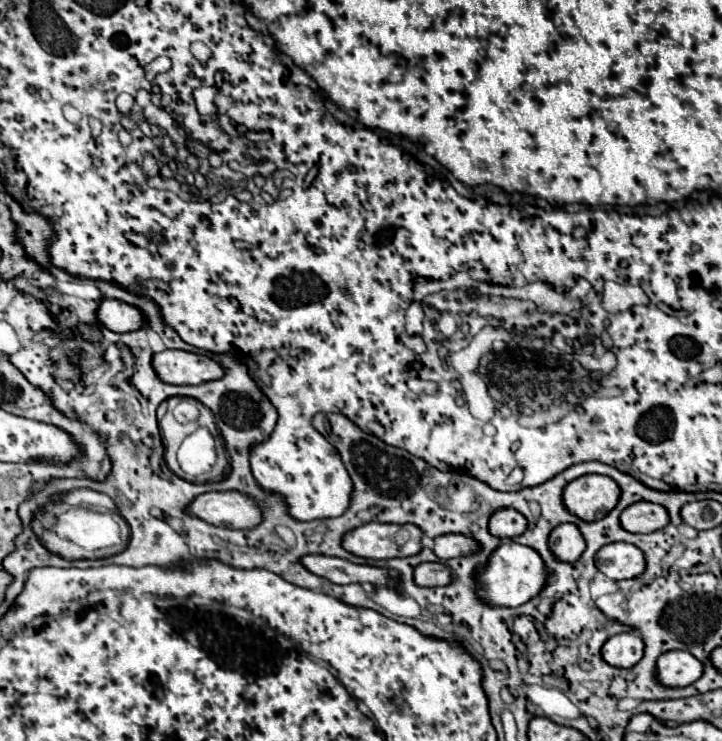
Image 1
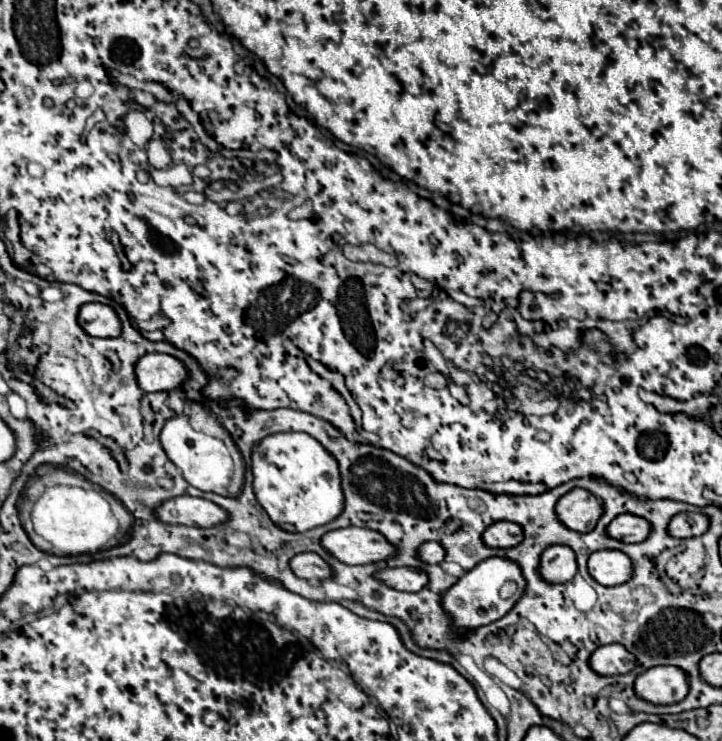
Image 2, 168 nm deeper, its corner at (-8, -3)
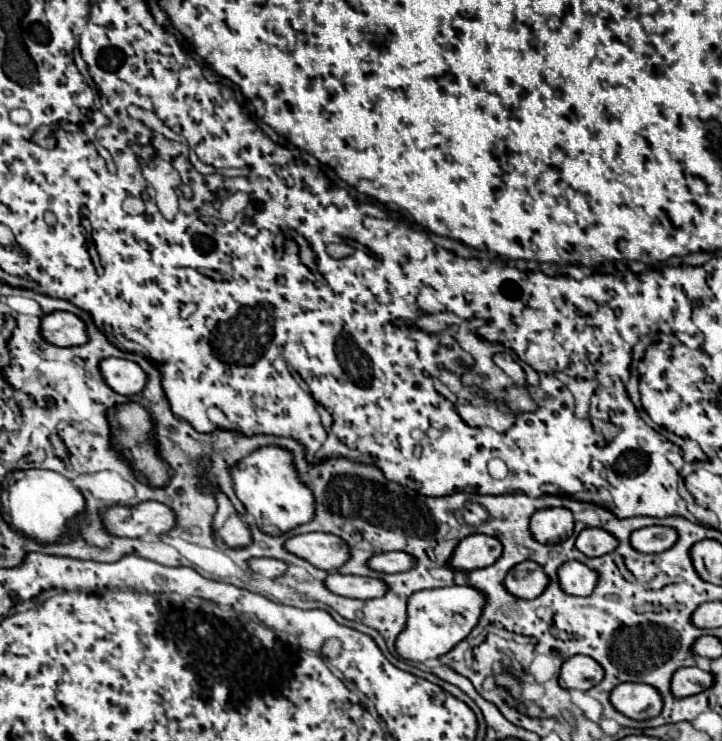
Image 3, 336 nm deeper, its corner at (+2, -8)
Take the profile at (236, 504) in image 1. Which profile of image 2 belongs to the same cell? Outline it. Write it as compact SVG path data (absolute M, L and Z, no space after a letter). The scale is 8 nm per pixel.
M177 496L163 502L163 506L157 510L157 518L167 524L211 528L227 522L227 510L205 498Z

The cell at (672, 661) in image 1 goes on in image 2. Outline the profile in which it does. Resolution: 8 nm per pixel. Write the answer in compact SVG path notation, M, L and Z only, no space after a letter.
M655 666L635 680L639 698L653 704L675 704L687 696L687 674L679 666Z

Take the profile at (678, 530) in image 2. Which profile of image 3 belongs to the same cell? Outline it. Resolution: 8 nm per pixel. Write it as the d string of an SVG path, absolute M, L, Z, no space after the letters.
M643 527L633 531L629 543L635 551L641 553L661 553L673 547L677 541L677 533L671 527Z

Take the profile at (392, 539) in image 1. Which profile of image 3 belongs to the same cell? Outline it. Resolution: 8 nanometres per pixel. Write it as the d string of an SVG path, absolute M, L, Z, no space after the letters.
M303 533L285 541L285 549L317 569L333 571L349 559L347 545L331 533Z

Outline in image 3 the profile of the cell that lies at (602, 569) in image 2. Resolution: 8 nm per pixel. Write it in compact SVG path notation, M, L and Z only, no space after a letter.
M579 561L563 563L557 571L557 577L559 577L561 591L565 591L567 595L577 595L577 597L591 595L597 583L597 573Z

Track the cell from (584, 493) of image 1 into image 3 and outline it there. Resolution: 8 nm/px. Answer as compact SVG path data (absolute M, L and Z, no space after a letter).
M561 507L543 509L531 515L529 531L533 531L533 539L545 545L555 545L573 535L573 513Z

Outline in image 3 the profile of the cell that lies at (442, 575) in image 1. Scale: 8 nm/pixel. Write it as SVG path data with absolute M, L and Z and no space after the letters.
M331 571L325 577L325 587L341 597L353 597L353 599L373 599L381 597L387 591L387 585L379 579L367 579L367 577L355 577L355 575L341 575L337 571Z

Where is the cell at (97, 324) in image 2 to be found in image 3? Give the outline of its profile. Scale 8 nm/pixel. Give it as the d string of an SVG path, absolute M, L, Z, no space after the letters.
M53 311L41 317L41 335L57 347L73 347L87 343L85 325L79 317L67 311Z

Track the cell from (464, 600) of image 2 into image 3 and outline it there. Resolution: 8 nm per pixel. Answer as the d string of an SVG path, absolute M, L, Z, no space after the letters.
M445 587L445 589L423 589L415 591L407 599L407 621L405 631L397 635L395 651L399 657L409 661L427 661L445 655L459 641L463 641L469 631L477 625L483 611L485 597L473 587Z

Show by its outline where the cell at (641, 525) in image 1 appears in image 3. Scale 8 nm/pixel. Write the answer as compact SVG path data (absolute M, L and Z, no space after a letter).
M587 527L577 535L575 547L587 557L601 557L601 555L607 555L607 553L615 551L617 539L603 529Z

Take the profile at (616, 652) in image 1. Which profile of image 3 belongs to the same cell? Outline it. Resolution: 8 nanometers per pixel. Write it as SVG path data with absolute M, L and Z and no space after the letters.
M585 655L569 657L559 671L559 685L565 687L567 691L571 691L571 689L587 691L587 689L595 687L601 679L603 679L601 665Z

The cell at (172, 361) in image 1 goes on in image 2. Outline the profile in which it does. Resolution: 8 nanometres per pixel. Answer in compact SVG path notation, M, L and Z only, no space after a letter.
M145 354L137 362L135 372L145 392L171 392L187 382L187 366L171 354Z

